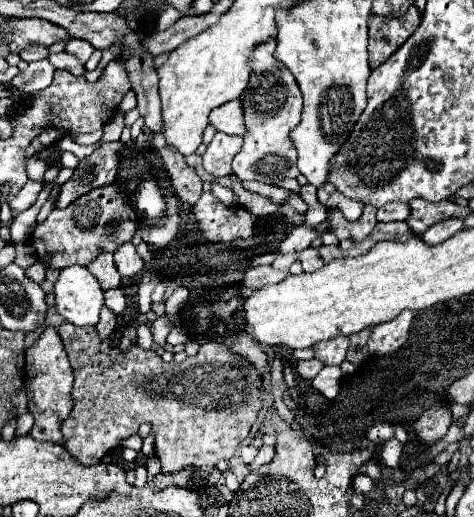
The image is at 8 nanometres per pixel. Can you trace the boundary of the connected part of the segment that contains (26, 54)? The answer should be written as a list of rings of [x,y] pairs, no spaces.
[[[36,46],[36,48],[26,48],[26,50],[22,50],[22,52],[20,52],[19,55],[21,59],[30,63],[42,60],[42,58],[46,58],[46,54],[48,54],[48,48],[42,48],[42,46]]]

